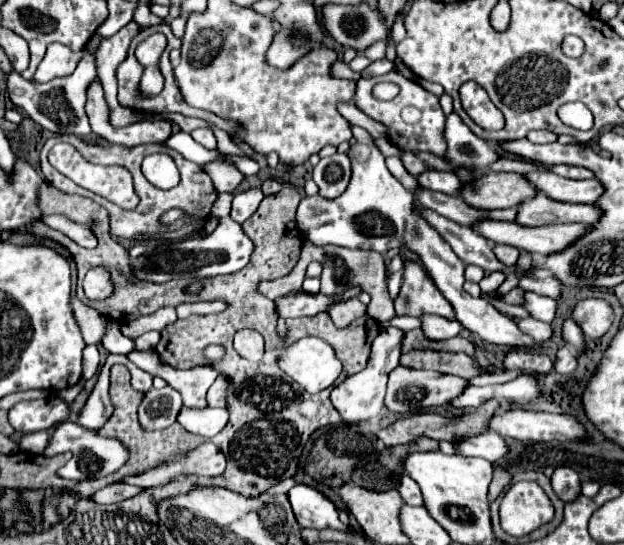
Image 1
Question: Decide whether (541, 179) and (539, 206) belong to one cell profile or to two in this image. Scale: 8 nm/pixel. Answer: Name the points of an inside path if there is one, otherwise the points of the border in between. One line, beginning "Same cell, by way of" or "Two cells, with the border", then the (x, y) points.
Two cells, with the border (538, 193), (543, 193), (545, 196), (551, 198), (551, 200), (564, 201), (564, 203), (569, 204), (594, 204)

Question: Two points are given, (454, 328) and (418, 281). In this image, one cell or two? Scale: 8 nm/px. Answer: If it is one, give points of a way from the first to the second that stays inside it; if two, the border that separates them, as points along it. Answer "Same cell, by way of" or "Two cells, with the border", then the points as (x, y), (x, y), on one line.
Two cells, with the border (419, 318), (419, 316), (425, 314), (432, 314), (436, 315), (437, 317), (448, 318), (449, 320), (456, 319)

